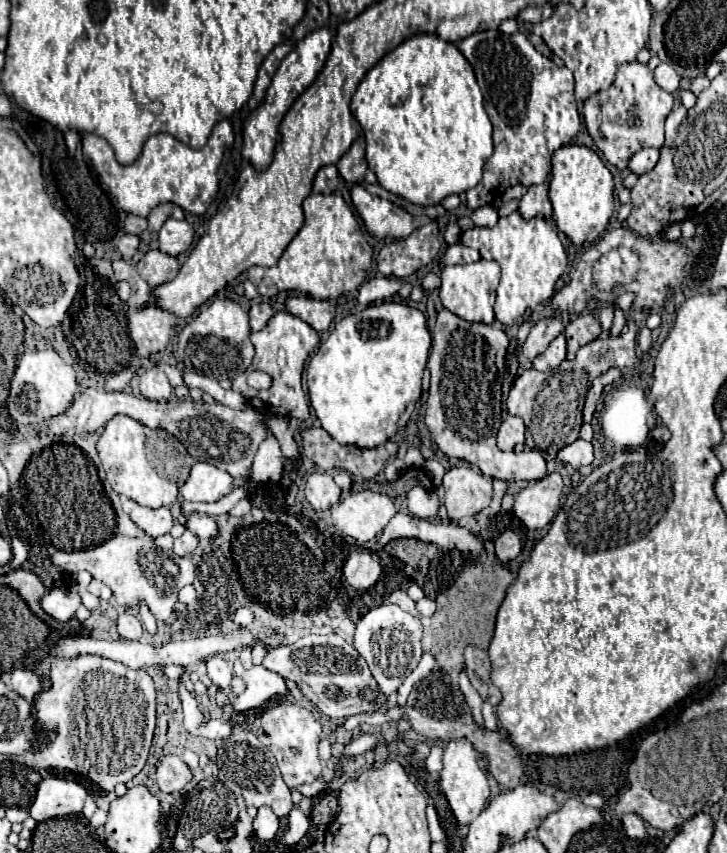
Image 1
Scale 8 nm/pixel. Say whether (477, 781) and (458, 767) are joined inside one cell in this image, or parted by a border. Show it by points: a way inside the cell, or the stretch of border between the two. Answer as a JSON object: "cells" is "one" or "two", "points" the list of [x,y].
{"cells":"one","points":[[467,774]]}

